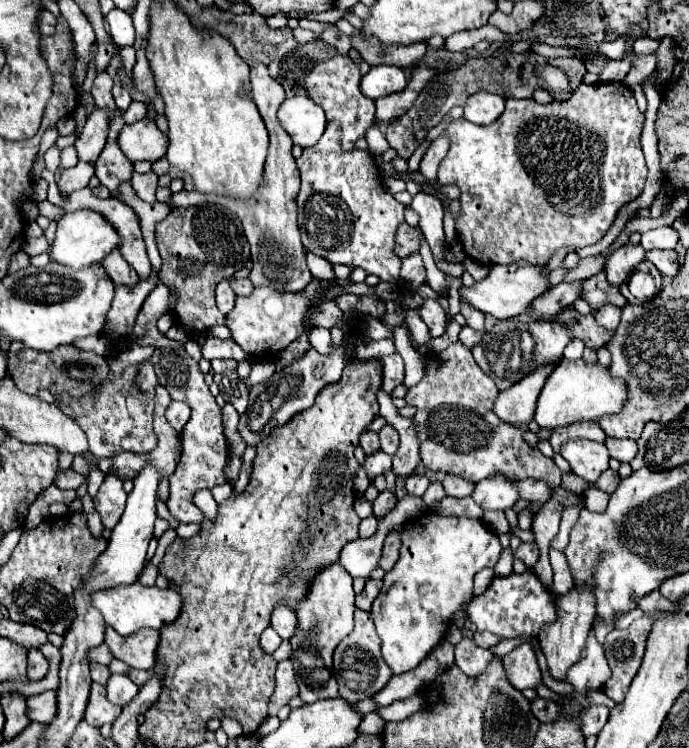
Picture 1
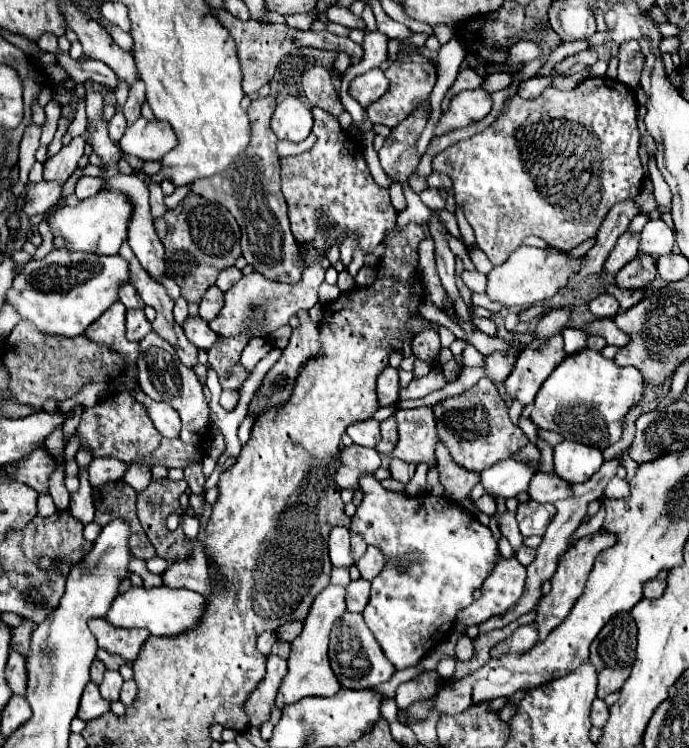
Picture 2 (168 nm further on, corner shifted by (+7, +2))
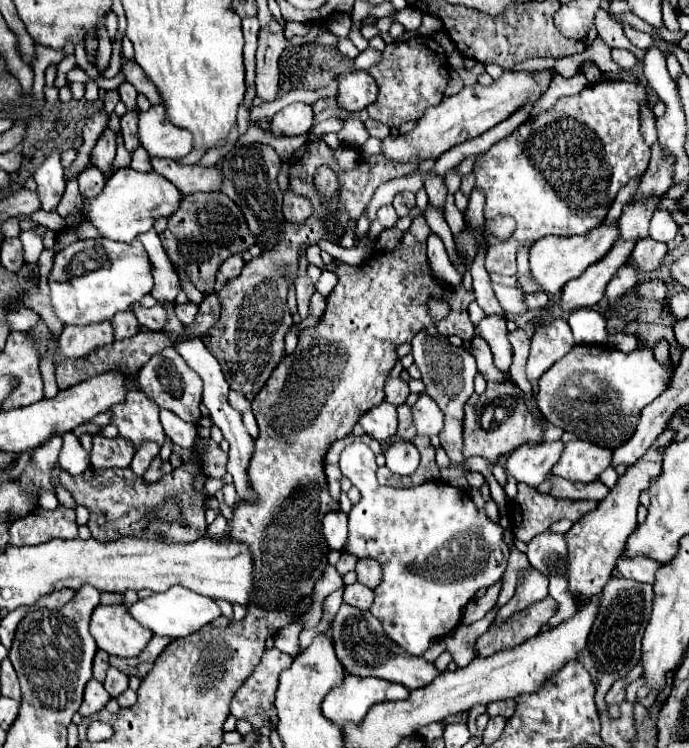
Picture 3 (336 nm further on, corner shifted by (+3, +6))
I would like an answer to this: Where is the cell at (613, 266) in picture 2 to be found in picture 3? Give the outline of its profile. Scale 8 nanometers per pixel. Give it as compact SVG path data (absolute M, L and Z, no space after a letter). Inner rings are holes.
M650 199L650 201L642 201L642 205L626 205L620 219L618 219L618 231L620 231L620 239L622 241L640 241L644 237L648 237L648 225L650 225L650 217L656 209L658 199Z

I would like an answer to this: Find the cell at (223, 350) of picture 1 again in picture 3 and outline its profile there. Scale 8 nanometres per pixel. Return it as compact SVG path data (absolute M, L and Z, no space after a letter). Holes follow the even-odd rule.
M184 303L184 305L176 305L176 315L178 319L186 325L186 327L192 327L194 325L194 319L196 319L196 313L198 313L198 305L194 303Z

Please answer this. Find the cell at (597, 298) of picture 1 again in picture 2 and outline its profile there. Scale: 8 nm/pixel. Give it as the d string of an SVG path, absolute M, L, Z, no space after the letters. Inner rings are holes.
M614 285L608 289L608 293L610 293L610 295L614 295L614 297L618 299L618 303L620 303L620 309L622 309L622 311L630 309L632 305L636 305L638 301L642 301L642 299L648 295L648 291L646 291L646 289L636 289L636 291L622 291L622 289L614 287Z

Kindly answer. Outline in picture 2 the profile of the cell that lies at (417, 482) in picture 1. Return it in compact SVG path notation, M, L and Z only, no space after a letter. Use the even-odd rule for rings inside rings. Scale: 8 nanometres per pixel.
M392 459L390 461L390 475L392 475L392 479L396 479L400 483L408 483L412 479L412 475L414 475L414 465Z

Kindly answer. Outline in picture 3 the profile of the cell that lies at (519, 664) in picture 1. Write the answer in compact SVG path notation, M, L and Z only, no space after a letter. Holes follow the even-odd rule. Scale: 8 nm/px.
M546 597L546 601L540 601L538 605L532 605L530 609L524 609L522 613L516 613L514 617L510 617L506 625L490 627L476 641L478 655L490 657L502 649L510 649L538 635L540 627L548 623L548 619L556 613L556 609L558 609L558 603L552 597Z

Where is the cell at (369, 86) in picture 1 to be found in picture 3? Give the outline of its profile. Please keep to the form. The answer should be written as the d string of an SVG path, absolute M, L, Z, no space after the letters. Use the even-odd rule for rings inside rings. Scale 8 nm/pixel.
M352 71L340 77L338 105L348 111L362 111L378 97L378 83L366 71Z

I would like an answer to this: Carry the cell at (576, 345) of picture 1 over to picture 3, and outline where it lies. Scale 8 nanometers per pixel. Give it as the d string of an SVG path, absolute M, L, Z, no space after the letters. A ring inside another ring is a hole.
M578 309L570 313L568 323L572 327L576 343L586 345L604 345L606 343L606 319L594 309Z

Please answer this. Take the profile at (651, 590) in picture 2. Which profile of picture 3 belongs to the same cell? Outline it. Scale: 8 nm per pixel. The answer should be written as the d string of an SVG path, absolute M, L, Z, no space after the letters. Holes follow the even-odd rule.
M622 557L616 563L616 569L622 573L622 577L626 579L634 579L640 583L654 583L656 581L656 571L662 565L658 561L650 561L650 559L642 559L636 557L634 561L622 561Z

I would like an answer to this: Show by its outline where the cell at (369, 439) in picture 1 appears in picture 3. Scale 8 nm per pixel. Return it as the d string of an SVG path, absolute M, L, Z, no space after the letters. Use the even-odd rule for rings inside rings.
M382 403L358 419L358 425L364 429L366 435L384 443L394 437L396 433L396 407L390 403Z

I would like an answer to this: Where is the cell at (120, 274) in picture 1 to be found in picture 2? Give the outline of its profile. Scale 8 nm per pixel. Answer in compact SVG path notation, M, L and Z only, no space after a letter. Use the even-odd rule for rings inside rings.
M130 283L120 287L120 301L126 305L126 309L144 309L144 301L138 297L138 291Z

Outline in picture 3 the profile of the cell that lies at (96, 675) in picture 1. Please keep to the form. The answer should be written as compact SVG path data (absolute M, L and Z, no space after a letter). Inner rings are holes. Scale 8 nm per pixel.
M98 651L96 657L94 657L94 679L104 681L108 667L110 667L110 663L108 663L108 653L106 653L106 651Z

